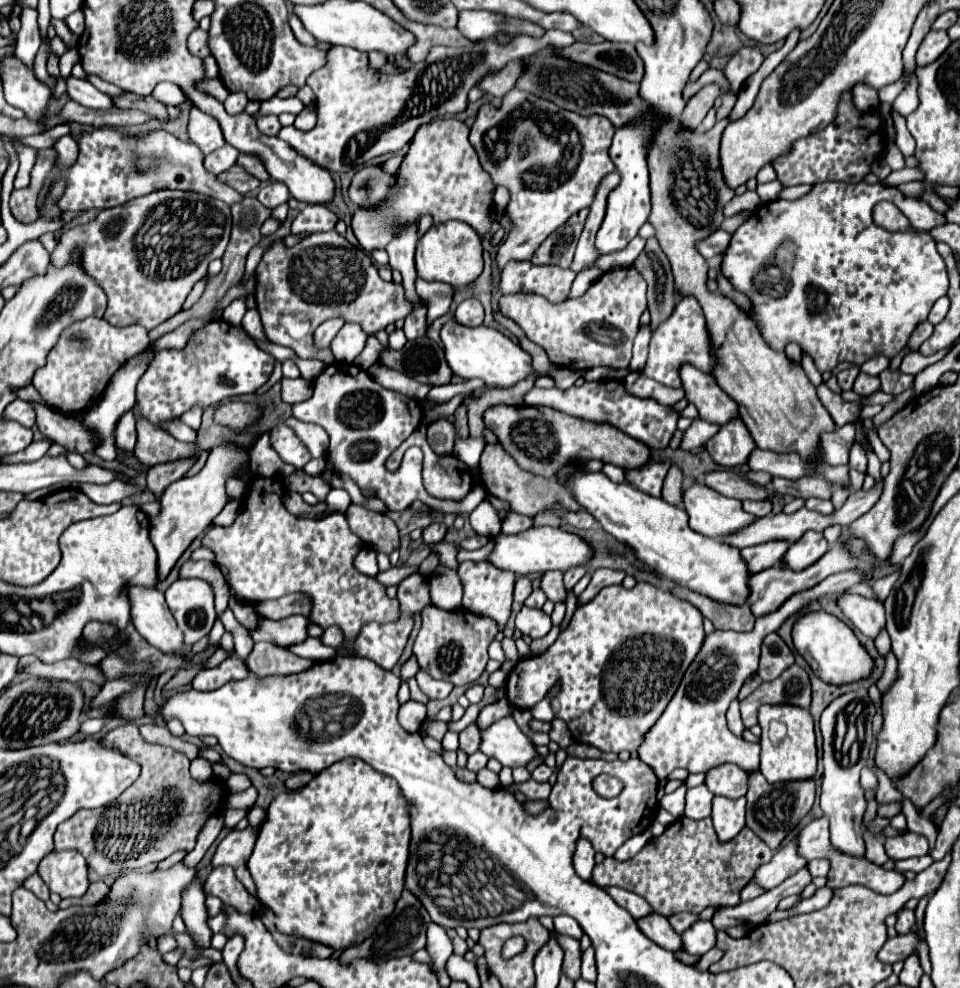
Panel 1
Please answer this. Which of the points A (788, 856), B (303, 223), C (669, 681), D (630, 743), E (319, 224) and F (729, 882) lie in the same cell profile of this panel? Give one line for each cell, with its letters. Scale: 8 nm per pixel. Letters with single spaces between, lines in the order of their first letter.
A
B E
C D
F

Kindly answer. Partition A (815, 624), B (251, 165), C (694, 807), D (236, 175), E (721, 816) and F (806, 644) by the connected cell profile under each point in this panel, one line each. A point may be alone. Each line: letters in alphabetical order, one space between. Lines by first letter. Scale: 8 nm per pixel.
A F
B
C
D
E

